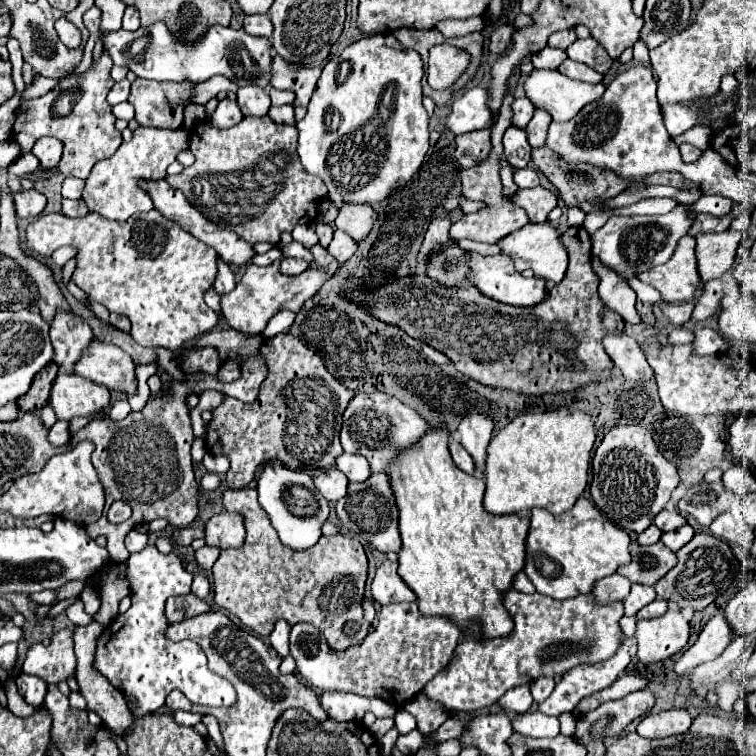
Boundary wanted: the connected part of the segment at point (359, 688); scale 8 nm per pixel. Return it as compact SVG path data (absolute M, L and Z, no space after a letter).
M413 601L413 603L391 603L391 605L381 607L379 621L373 633L369 633L365 641L361 641L359 645L353 645L345 651L333 651L327 639L321 635L321 631L317 631L317 627L309 623L291 625L289 645L291 645L291 655L297 661L297 673L313 689L323 691L323 693L325 691L349 691L349 693L357 693L365 697L379 697L393 705L405 705L409 699L413 699L415 693L421 691L421 687L425 687L429 679L433 679L433 675L437 675L437 671L445 667L445 663L451 659L457 647L459 635L461 635L461 629L449 617L437 617L437 615L425 617L421 615L421 611L417 609L417 603Z

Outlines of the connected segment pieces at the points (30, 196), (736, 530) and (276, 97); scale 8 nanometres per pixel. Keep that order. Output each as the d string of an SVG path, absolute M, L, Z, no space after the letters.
M35 189L13 193L13 199L15 199L17 217L21 217L21 219L35 219L45 209L45 203L47 203L45 195L41 195Z
M723 513L719 515L717 521L711 523L711 533L715 537L719 537L721 541L729 543L729 545L741 545L741 547L751 547L755 533L753 527L749 527L747 523L739 523L733 519L731 513Z
M271 89L271 101L273 101L273 105L293 105L293 93L289 93L289 91L279 91L279 89Z

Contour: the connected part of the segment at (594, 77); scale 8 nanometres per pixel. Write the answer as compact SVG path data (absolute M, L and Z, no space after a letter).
M565 59L557 71L561 71L563 75L571 77L571 79L579 79L579 81L587 81L587 83L599 83L603 79L601 73L597 73L595 69L583 65L583 63L577 63L577 61L571 61L571 59Z

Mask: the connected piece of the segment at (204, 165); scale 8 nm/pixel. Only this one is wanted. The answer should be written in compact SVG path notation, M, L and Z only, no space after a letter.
M243 117L243 121L231 129L215 129L209 123L199 123L191 133L191 151L195 163L183 169L179 175L167 177L167 183L185 193L197 211L209 221L229 231L235 231L247 243L279 243L283 231L293 231L303 217L307 223L319 215L319 201L327 195L327 187L315 175L309 175L297 155L297 127L287 123L275 123L271 117Z

